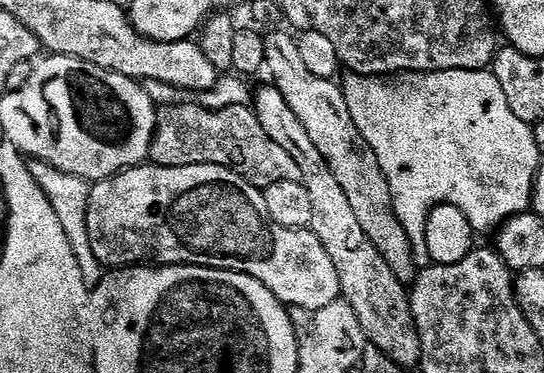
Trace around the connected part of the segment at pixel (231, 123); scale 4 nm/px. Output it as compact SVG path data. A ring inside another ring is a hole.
M196 103L190 105L169 105L157 114L157 129L153 132L153 142L149 147L148 160L154 165L163 167L187 167L188 165L221 165L256 187L271 183L288 181L298 176L297 164L279 143L272 141L263 131L257 114L248 104L227 107L226 109L205 109Z

